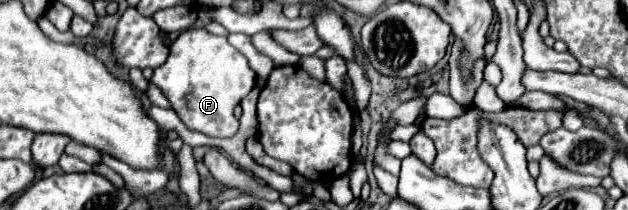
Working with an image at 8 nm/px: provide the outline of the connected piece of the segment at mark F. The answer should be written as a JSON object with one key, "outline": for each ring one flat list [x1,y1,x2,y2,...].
{"outline":[[190,28,172,42,168,60,154,70,150,82,164,92,190,130,230,138,238,130,238,120,232,114,234,106,254,88,256,74,248,66,248,60,226,38,214,36,206,28]]}

